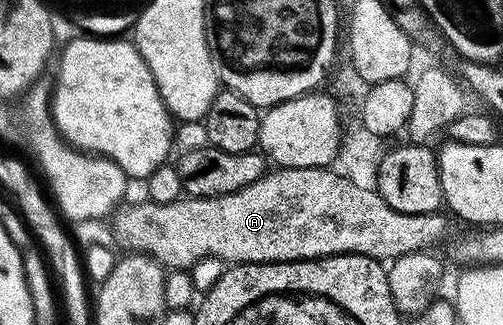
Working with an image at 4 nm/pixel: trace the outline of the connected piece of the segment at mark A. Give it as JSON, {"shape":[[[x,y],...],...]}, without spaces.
{"shape":[[[326,167],[313,168],[276,168],[263,174],[255,182],[251,182],[244,189],[233,194],[223,194],[217,198],[181,197],[175,202],[153,203],[145,201],[145,204],[137,207],[124,206],[115,215],[117,227],[125,236],[127,249],[151,256],[158,260],[164,268],[172,270],[188,270],[197,261],[205,256],[217,256],[224,263],[234,265],[237,263],[265,264],[265,263],[291,263],[294,260],[322,259],[325,256],[335,255],[363,255],[380,261],[391,261],[403,254],[432,248],[433,244],[439,242],[447,231],[447,221],[440,212],[433,214],[405,214],[397,213],[381,196],[378,190],[358,188],[352,181],[339,175],[334,169]]]}

